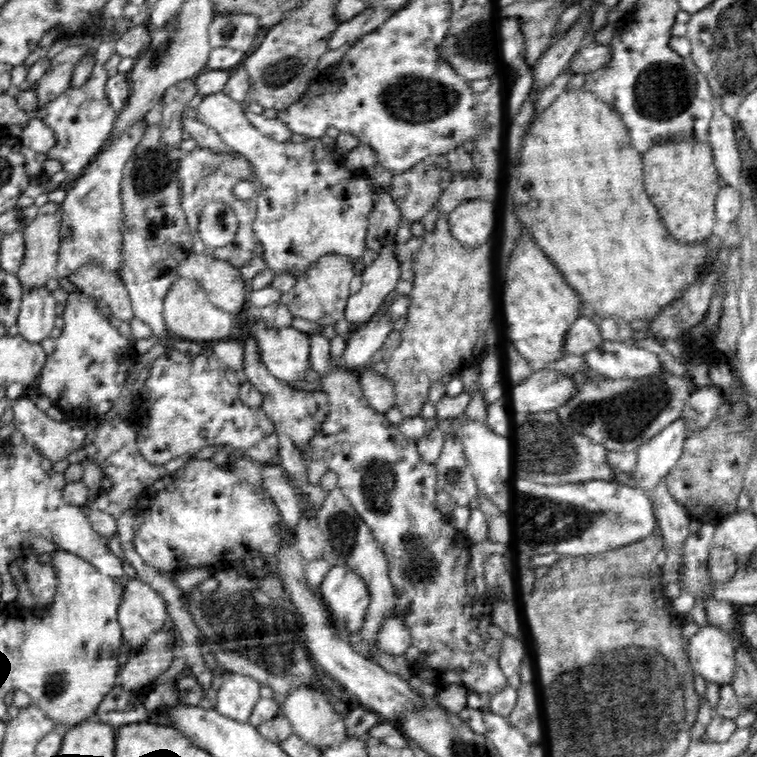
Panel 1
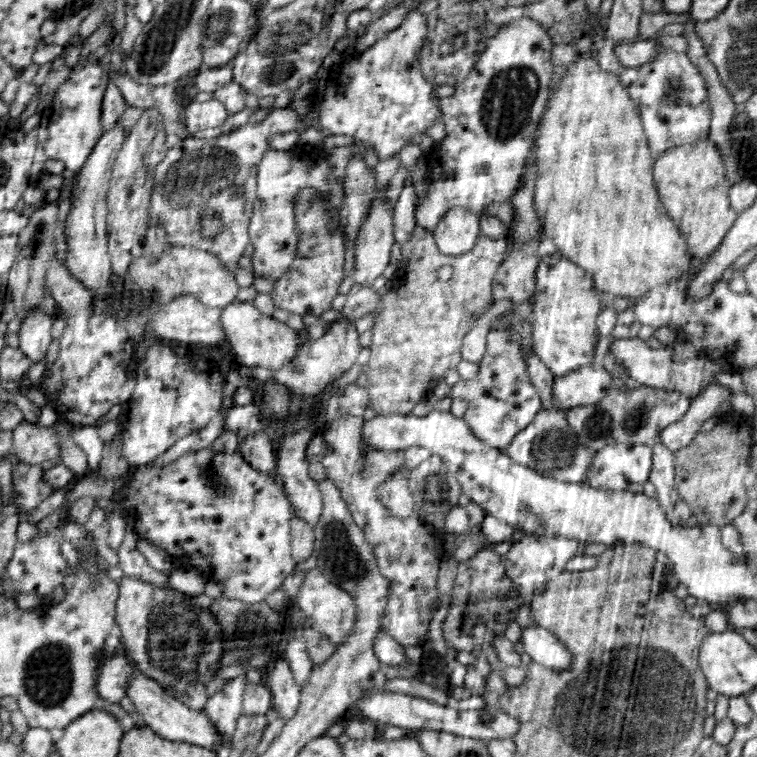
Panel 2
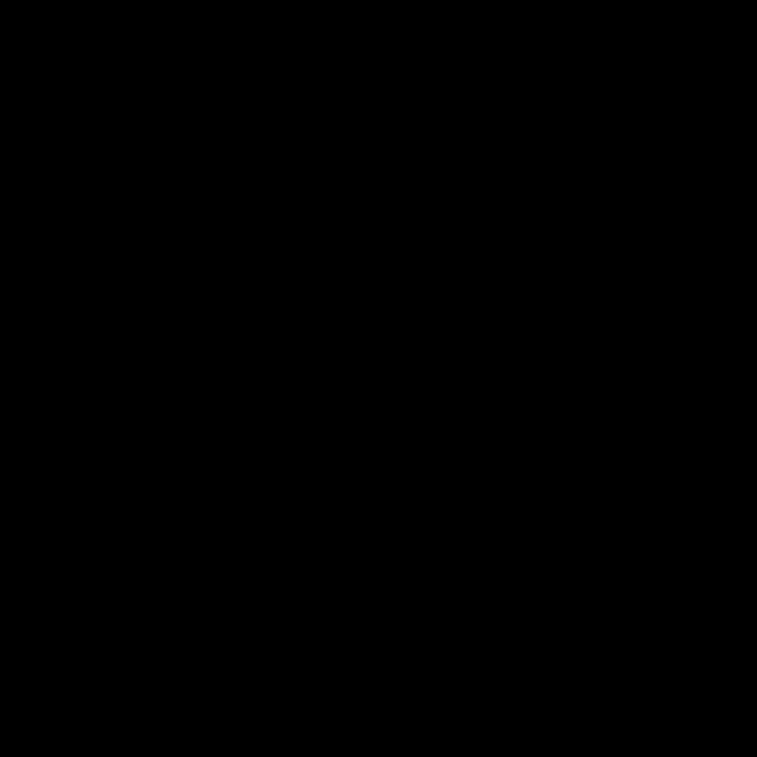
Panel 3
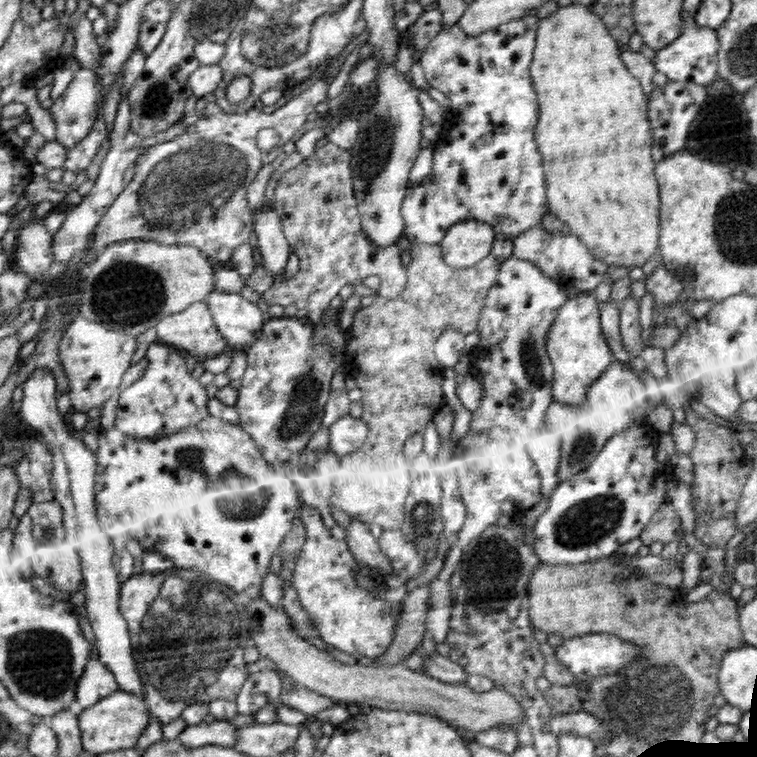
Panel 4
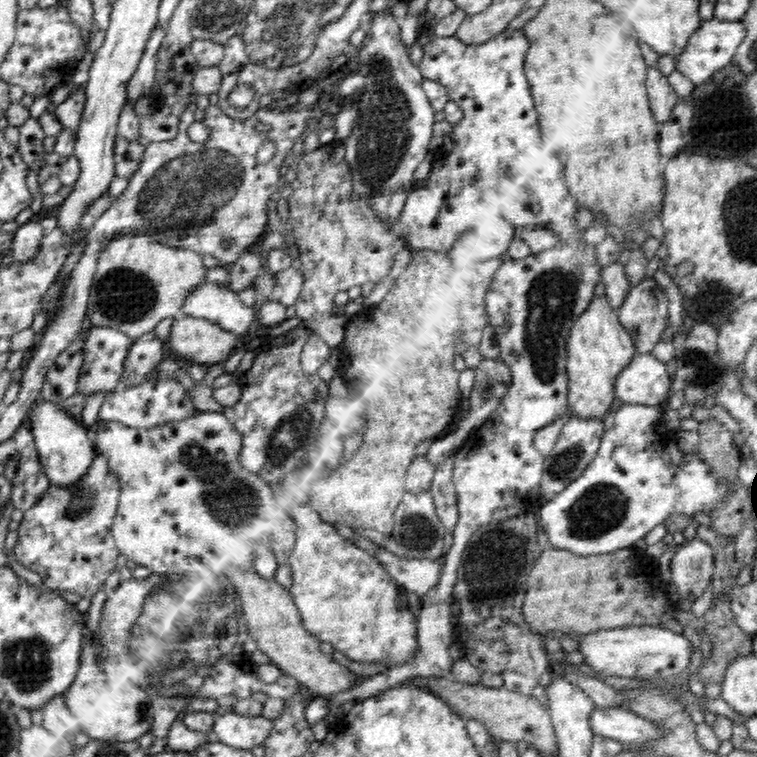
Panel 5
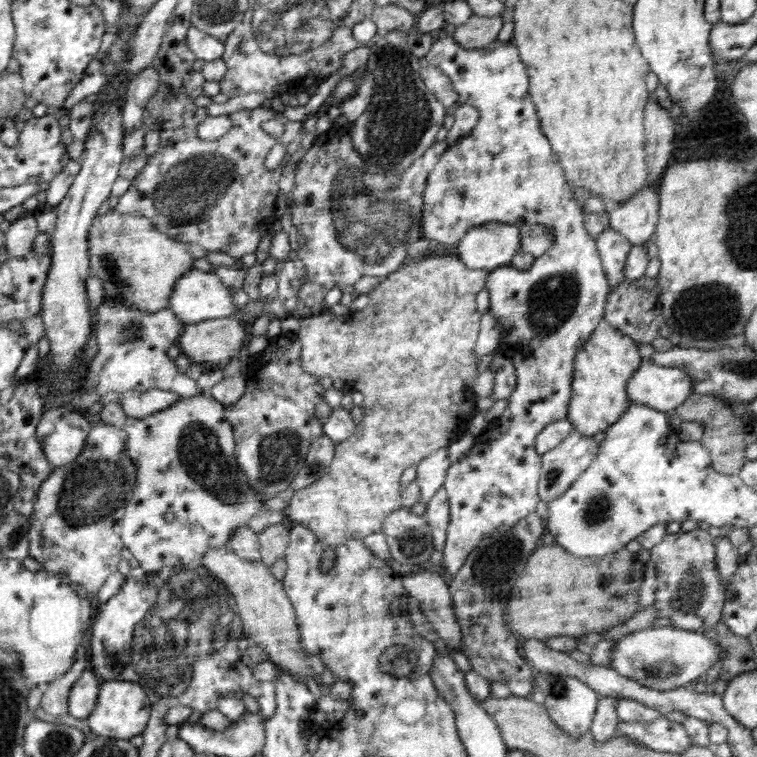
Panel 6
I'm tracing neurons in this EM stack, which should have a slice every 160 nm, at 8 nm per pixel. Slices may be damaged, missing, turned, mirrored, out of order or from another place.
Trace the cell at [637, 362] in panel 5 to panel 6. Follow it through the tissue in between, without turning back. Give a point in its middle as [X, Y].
[665, 389]

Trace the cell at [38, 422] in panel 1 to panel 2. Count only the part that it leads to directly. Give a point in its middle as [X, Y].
[34, 444]

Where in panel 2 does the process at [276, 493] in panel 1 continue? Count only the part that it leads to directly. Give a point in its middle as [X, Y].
[257, 450]

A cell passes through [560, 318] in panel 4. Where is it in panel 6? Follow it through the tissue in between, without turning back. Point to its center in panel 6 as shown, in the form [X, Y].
[602, 369]

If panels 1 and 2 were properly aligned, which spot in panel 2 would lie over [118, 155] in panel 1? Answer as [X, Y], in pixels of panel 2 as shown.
[113, 155]

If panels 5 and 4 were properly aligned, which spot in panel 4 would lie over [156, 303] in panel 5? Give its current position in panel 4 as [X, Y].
[155, 299]

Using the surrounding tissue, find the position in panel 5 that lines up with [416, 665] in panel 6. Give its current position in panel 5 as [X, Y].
[420, 660]

